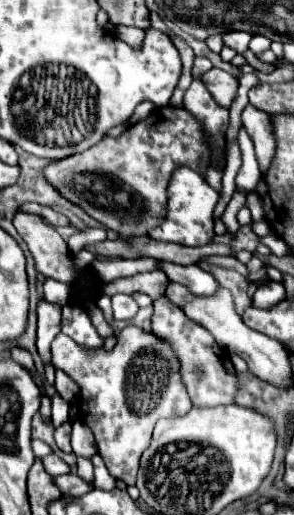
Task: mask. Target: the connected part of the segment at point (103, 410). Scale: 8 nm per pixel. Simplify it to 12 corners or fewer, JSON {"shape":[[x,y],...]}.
{"shape":[[57,334],[51,362],[111,476],[133,486],[157,420],[193,408],[169,344]]}

